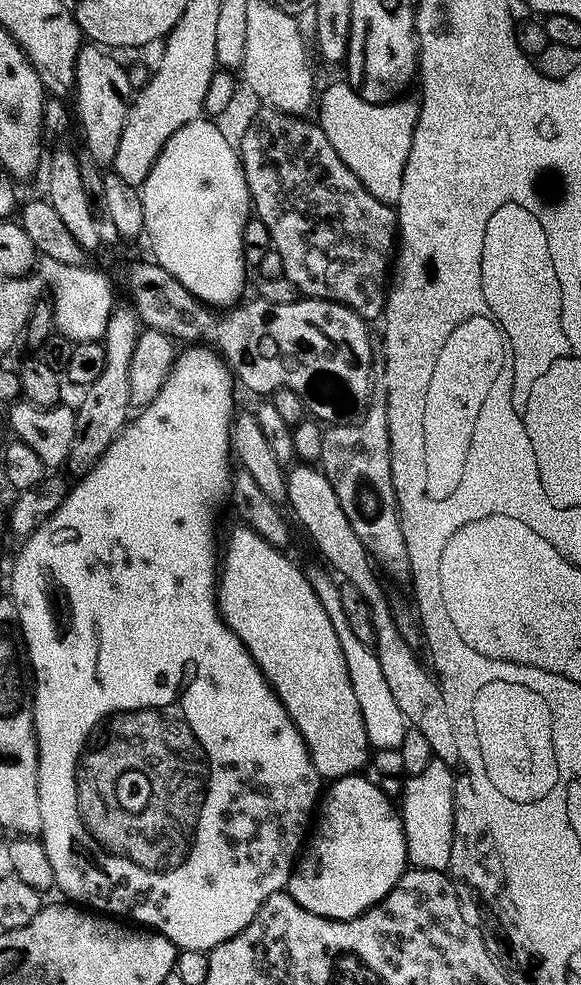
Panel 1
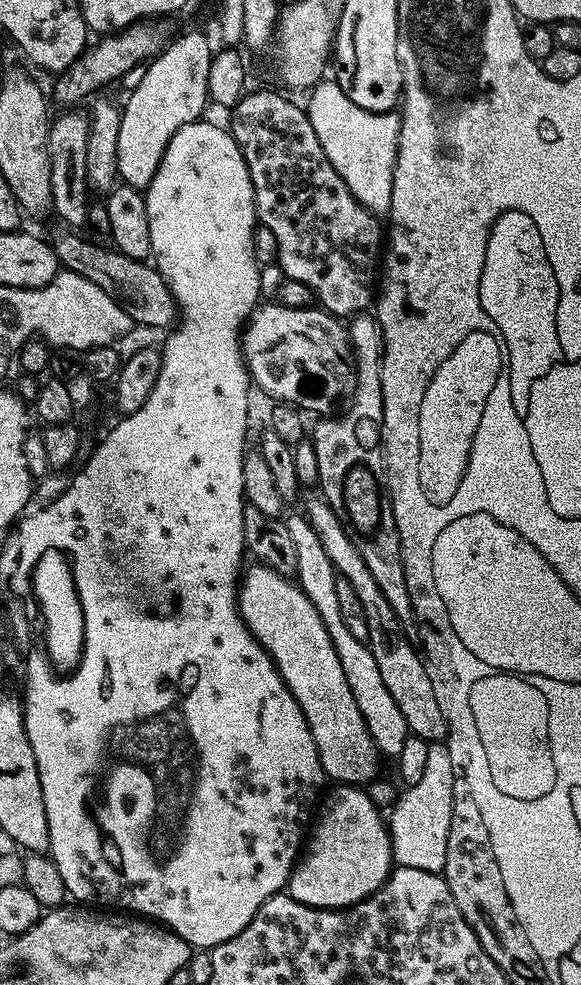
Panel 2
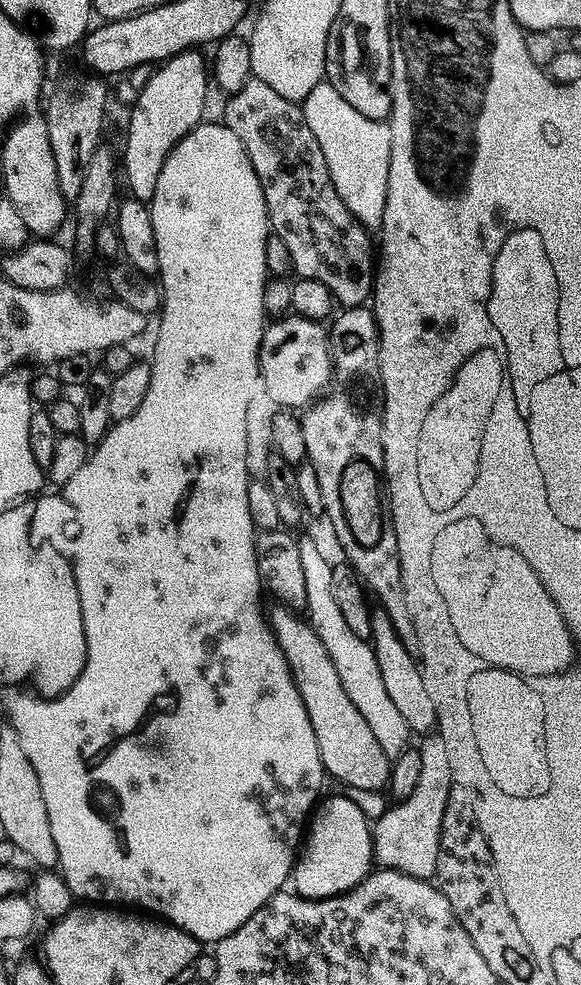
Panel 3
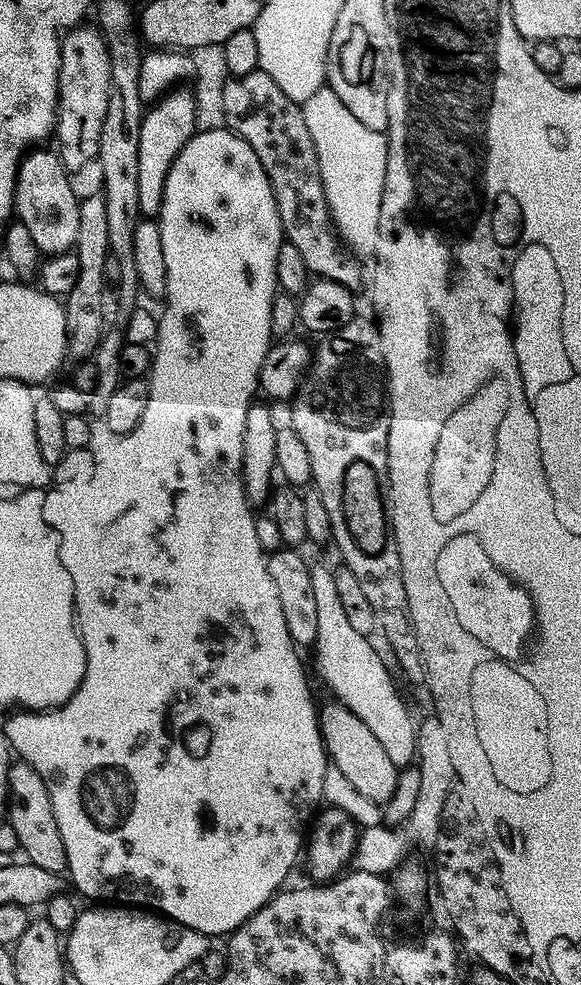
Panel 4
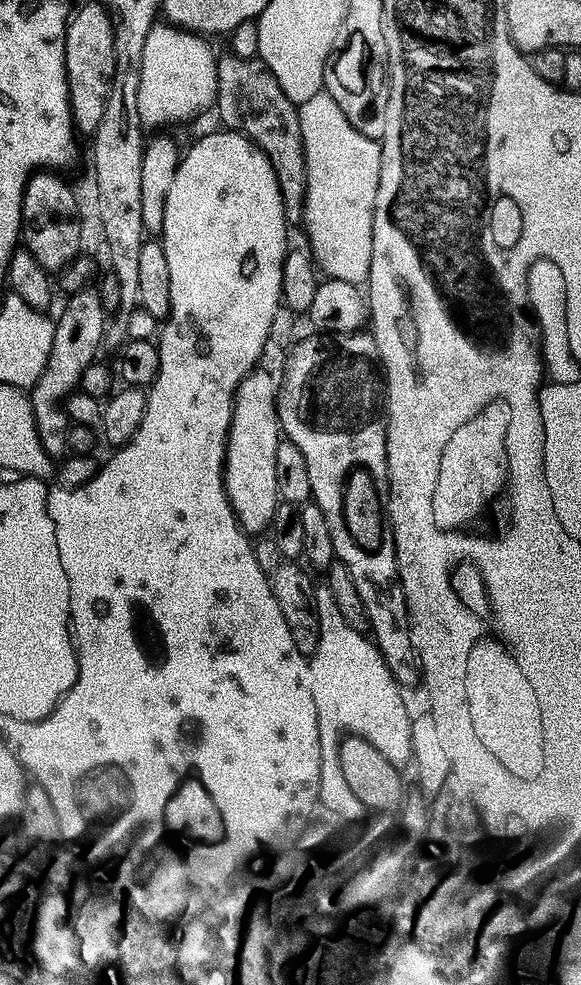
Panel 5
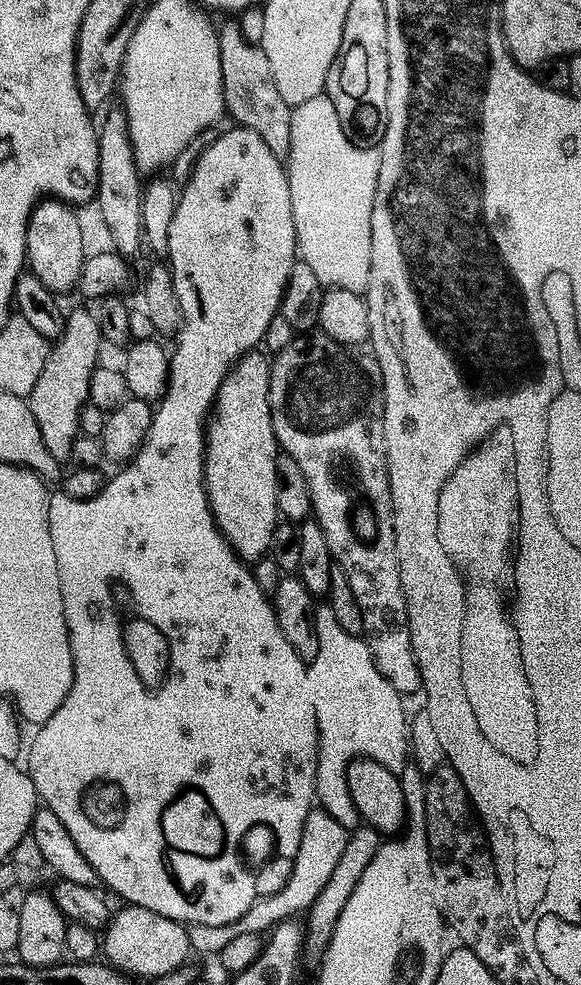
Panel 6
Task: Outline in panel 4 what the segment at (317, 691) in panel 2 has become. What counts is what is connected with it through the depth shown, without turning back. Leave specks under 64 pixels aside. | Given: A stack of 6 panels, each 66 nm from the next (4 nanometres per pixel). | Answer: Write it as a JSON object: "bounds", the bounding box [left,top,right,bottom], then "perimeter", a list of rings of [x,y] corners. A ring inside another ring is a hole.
{"bounds":[319,702,397,806],"perimeter":[[[331,702],[319,709],[320,734],[324,738],[324,747],[328,753],[331,767],[344,775],[344,780],[356,792],[361,792],[376,806],[383,806],[390,794],[394,794],[397,767],[390,762],[390,757],[382,750],[382,742],[370,734],[366,724],[347,706],[339,702]]]}

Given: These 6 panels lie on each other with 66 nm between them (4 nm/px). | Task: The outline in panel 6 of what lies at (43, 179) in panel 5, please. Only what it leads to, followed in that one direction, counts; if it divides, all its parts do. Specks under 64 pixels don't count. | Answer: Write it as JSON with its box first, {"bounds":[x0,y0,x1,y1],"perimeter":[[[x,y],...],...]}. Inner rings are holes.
{"bounds":[26,198,86,294],"perimeter":[[[44,198],[33,207],[26,234],[26,264],[30,271],[55,294],[68,292],[80,282],[80,271],[86,259],[84,232],[76,216],[60,198]]]}

